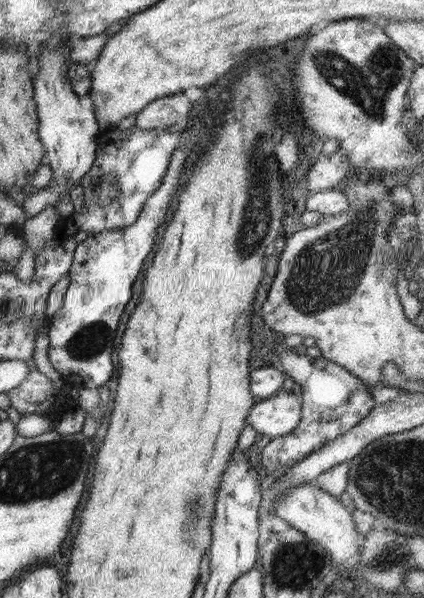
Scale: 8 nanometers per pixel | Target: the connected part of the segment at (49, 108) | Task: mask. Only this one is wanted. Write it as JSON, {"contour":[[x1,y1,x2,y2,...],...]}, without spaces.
{"contour":[[63,35,57,42,43,42,41,51,37,51,37,71,33,76,34,99,36,102,39,127,38,133,45,149,45,162,52,170,53,186,47,189,34,190,33,194,25,197,23,210,27,216,40,214,49,206,57,207,59,197,67,195,72,184,81,185,82,178,93,168,98,142,99,131,94,112,84,109,79,103,79,95,72,89,67,78,69,35]]}

